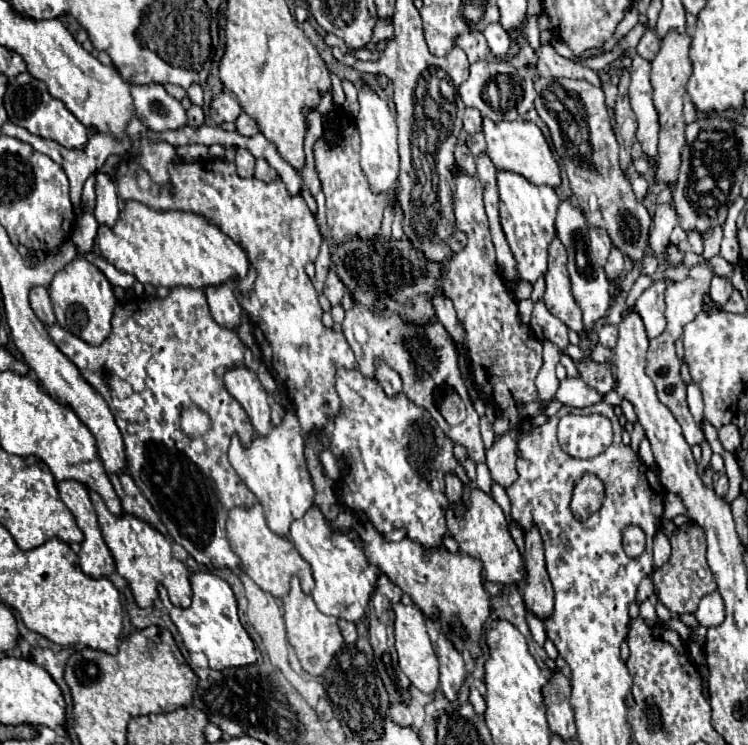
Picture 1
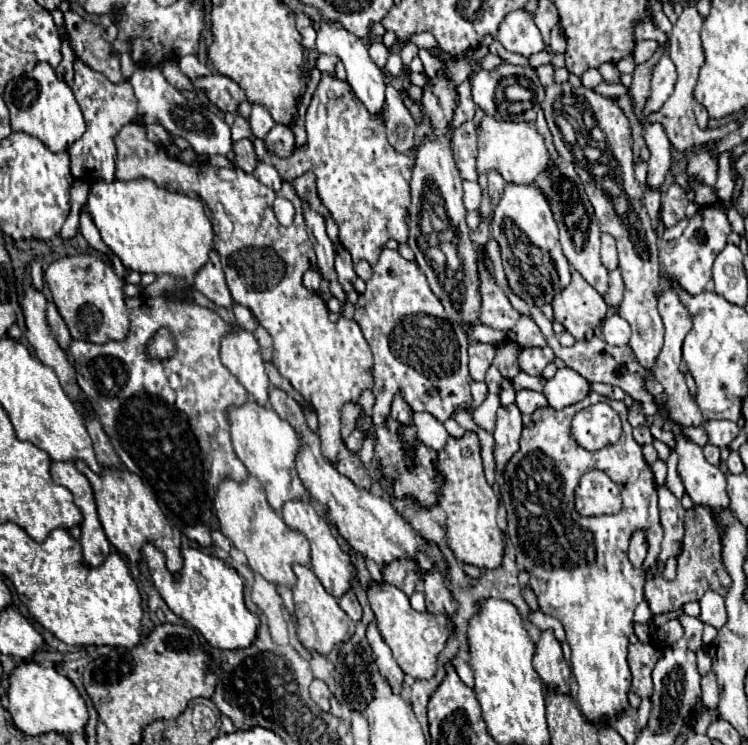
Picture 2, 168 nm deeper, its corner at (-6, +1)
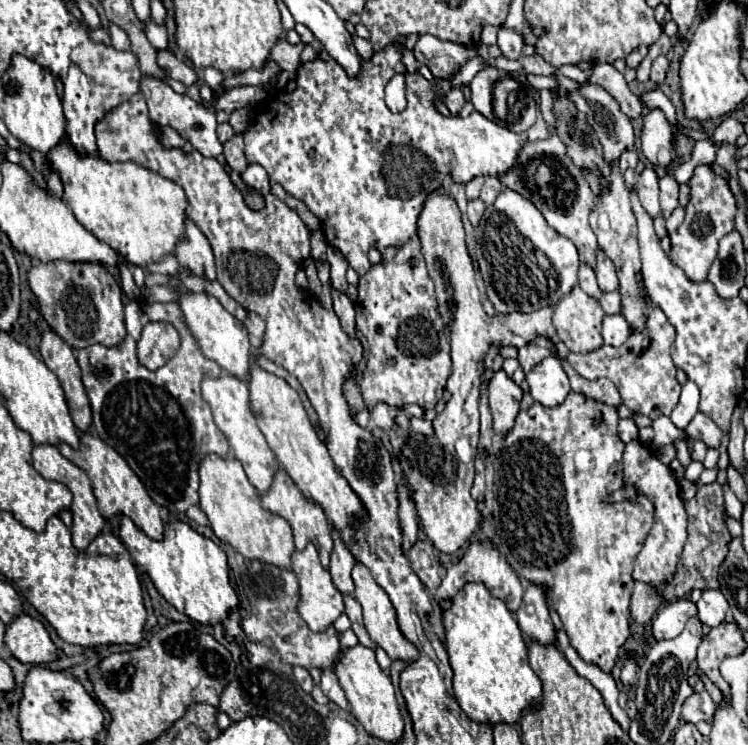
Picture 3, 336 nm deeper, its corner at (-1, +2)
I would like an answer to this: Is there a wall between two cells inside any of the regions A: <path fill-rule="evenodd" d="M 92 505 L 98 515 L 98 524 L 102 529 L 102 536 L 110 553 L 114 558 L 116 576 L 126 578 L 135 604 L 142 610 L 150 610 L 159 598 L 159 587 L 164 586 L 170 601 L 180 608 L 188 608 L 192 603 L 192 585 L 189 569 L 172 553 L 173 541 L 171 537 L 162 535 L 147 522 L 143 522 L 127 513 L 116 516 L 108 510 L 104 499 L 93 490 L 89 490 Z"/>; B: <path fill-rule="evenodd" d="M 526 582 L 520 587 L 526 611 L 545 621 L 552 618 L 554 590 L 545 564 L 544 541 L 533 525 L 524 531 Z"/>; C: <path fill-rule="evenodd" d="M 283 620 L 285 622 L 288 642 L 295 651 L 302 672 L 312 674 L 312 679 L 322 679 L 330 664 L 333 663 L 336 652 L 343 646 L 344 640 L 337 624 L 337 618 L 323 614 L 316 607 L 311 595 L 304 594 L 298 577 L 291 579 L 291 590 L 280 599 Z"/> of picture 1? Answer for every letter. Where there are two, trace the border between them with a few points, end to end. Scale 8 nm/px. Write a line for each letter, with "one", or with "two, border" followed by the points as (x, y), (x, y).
A: one
B: one
C: one

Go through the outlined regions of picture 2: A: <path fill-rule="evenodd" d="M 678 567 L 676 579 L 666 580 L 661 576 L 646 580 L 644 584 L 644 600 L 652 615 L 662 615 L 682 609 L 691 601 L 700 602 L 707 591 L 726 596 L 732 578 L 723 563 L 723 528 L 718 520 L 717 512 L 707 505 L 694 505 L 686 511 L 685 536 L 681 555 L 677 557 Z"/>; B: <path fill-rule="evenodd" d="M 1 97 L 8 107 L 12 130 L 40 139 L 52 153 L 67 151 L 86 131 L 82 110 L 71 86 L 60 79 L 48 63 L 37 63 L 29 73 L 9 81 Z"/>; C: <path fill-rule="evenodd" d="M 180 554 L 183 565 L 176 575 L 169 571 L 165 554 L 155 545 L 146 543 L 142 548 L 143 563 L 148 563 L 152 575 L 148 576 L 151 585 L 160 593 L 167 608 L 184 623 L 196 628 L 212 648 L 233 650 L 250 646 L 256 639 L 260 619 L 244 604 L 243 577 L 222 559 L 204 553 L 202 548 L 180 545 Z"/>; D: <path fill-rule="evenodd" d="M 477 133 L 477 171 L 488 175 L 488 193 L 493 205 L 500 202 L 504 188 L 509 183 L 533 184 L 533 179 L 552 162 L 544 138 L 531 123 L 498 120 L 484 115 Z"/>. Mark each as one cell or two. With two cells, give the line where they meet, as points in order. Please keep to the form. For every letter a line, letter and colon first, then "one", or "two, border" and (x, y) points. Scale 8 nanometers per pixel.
A: one
B: one
C: one
D: two, border (486, 173), (490, 170), (495, 170), (506, 182)

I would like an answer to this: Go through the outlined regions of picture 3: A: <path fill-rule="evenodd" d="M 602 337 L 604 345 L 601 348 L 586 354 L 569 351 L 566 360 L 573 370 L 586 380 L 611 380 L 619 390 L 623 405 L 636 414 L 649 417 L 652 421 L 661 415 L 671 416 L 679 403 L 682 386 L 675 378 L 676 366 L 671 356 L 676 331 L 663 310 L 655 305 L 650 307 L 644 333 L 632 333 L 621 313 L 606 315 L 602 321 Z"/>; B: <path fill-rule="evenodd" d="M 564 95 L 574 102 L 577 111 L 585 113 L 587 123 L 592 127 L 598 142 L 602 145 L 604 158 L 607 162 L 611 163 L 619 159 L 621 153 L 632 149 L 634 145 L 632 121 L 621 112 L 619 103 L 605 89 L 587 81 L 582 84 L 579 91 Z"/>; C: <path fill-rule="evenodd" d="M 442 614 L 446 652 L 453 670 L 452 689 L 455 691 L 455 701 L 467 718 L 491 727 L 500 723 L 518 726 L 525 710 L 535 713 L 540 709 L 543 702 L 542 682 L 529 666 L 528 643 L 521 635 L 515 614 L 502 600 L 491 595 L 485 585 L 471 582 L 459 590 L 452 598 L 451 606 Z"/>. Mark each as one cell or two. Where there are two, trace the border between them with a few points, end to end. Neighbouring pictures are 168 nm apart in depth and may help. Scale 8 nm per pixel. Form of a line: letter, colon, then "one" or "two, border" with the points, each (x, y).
A: two, border (632, 333), (618, 346), (604, 345)
B: one
C: one

